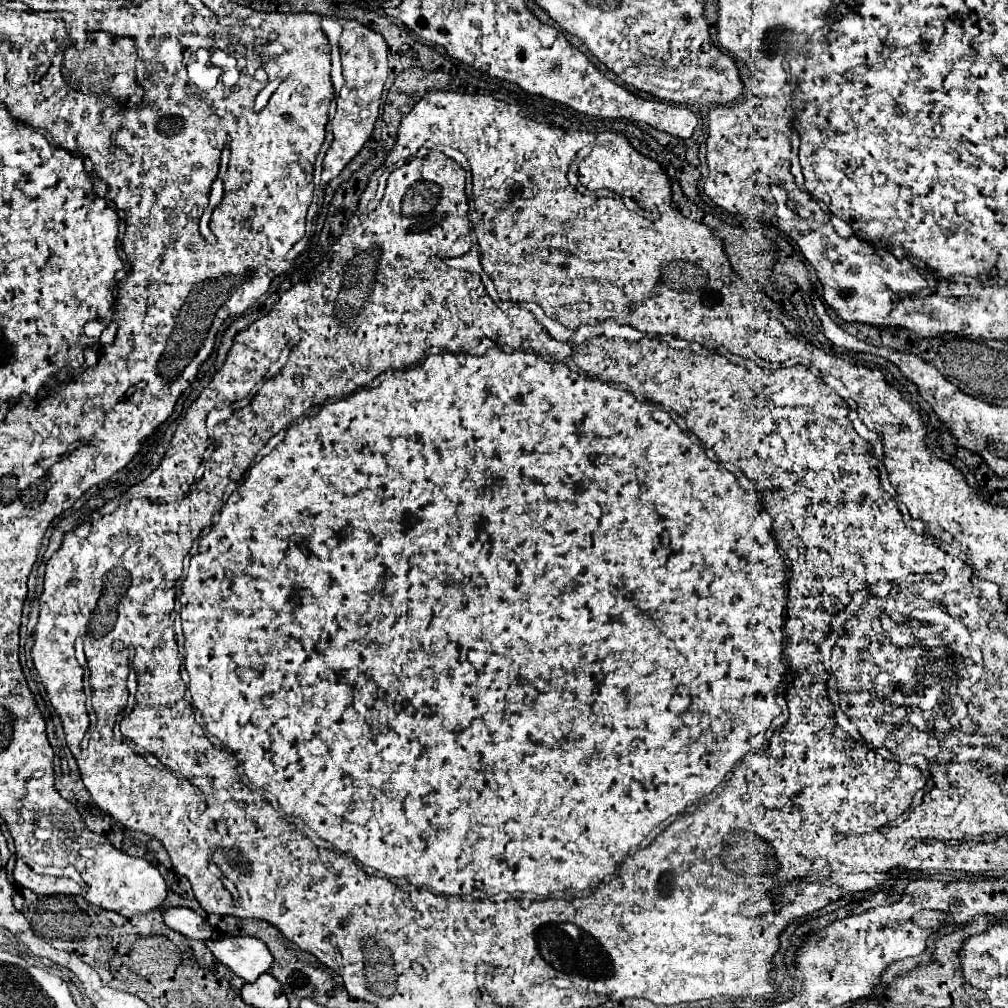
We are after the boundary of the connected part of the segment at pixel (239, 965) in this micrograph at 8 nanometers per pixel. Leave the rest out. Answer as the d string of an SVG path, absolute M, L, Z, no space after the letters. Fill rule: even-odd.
M231 935L221 939L207 939L215 959L227 965L235 975L253 983L261 973L267 973L273 959L263 941L249 935Z

